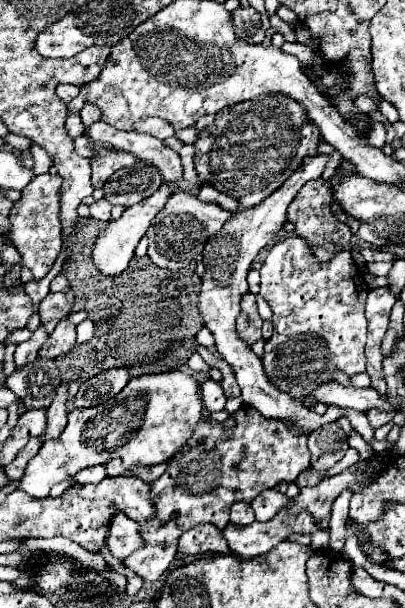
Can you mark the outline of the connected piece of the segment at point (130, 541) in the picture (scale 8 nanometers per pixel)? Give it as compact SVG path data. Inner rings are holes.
M115 515L113 527L109 527L107 549L123 561L125 557L129 557L133 551L141 549L143 545L145 545L145 541L139 535L139 523L131 521L125 515Z

